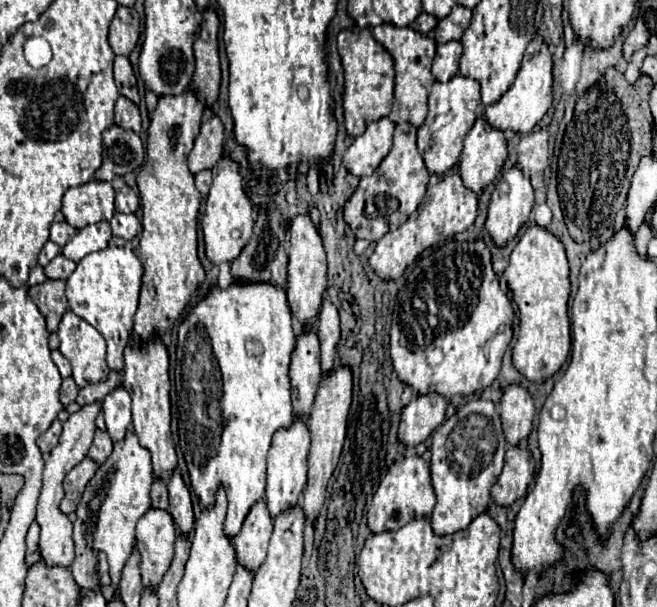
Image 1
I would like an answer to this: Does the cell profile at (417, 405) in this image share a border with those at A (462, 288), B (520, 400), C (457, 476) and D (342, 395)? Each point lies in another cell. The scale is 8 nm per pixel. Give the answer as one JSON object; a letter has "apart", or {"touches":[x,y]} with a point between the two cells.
{"A":{"touches":[434,393]},"B":"apart","C":{"touches":[436,428]},"D":"apart"}

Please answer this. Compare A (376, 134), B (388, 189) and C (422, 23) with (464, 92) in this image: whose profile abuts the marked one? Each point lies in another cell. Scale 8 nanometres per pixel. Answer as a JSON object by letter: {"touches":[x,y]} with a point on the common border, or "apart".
{"A":"apart","B":{"touches":[420,154]},"C":"apart"}

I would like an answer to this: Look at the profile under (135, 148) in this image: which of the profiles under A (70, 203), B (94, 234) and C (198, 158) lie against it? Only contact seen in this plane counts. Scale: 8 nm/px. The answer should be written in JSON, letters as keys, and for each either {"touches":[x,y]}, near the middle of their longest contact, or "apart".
{"A":{"touches":[103,180]},"B":"apart","C":"apart"}

